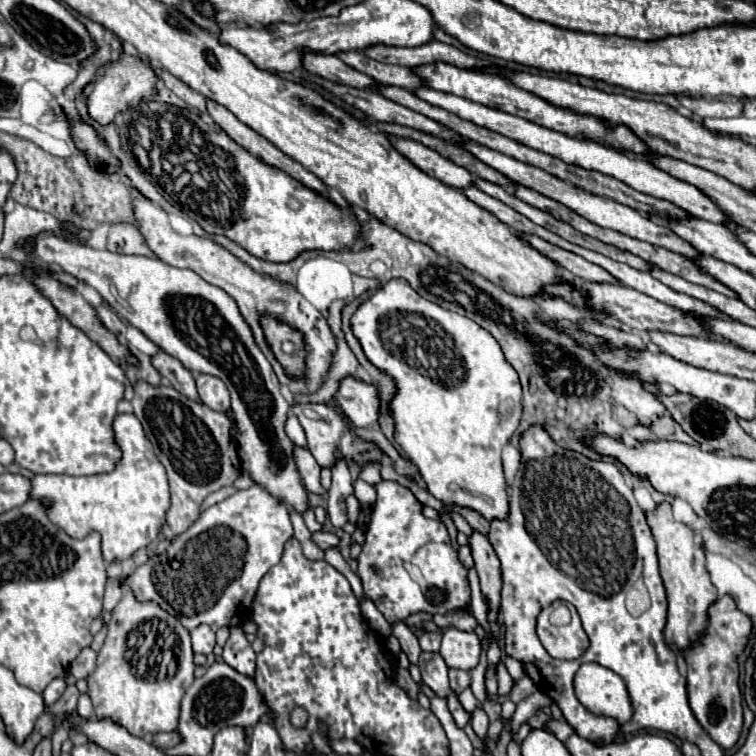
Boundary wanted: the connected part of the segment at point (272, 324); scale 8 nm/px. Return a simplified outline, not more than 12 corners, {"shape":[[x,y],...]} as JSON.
{"shape":[[274,317],[262,327],[286,373],[302,377],[302,335]]}

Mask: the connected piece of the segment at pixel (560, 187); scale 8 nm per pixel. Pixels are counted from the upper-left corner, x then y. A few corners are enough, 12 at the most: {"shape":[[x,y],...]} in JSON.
{"shape":[[462,145],[600,227],[698,259],[702,255],[668,225],[618,201],[592,195],[534,165]]}

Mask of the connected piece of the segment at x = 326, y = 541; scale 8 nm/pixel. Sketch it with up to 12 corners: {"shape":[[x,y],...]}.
{"shape":[[312,533],[318,547],[338,545],[338,537],[332,533]]}

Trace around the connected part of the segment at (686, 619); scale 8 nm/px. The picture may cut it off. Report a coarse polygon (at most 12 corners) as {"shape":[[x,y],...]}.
{"shape":[[658,503],[646,521],[668,595],[666,641],[706,629],[716,589],[696,533]]}

